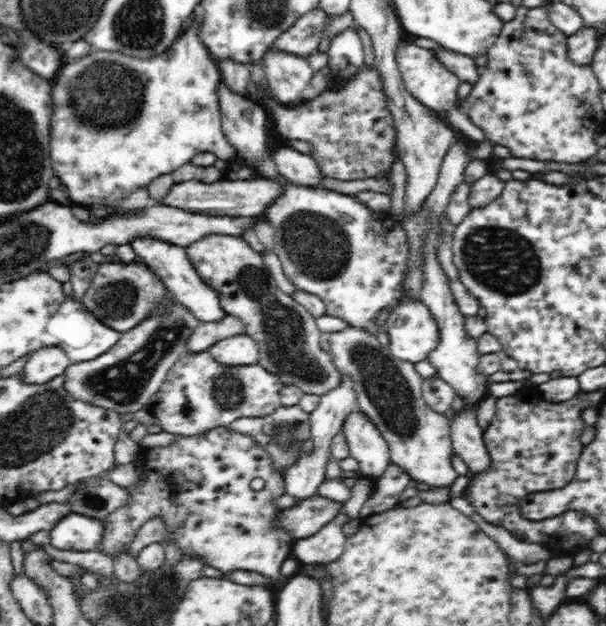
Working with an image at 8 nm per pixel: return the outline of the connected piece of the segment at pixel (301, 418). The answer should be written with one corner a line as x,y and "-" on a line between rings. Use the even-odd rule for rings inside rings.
281,404
280,408
276,409
276,412
270,416
241,418
235,420
227,428
241,434
251,435
253,439
258,440
261,447
272,459
275,469
279,470
285,470
297,462
298,458
302,455
303,442
311,439
310,414
303,412
299,404
291,407
285,407

